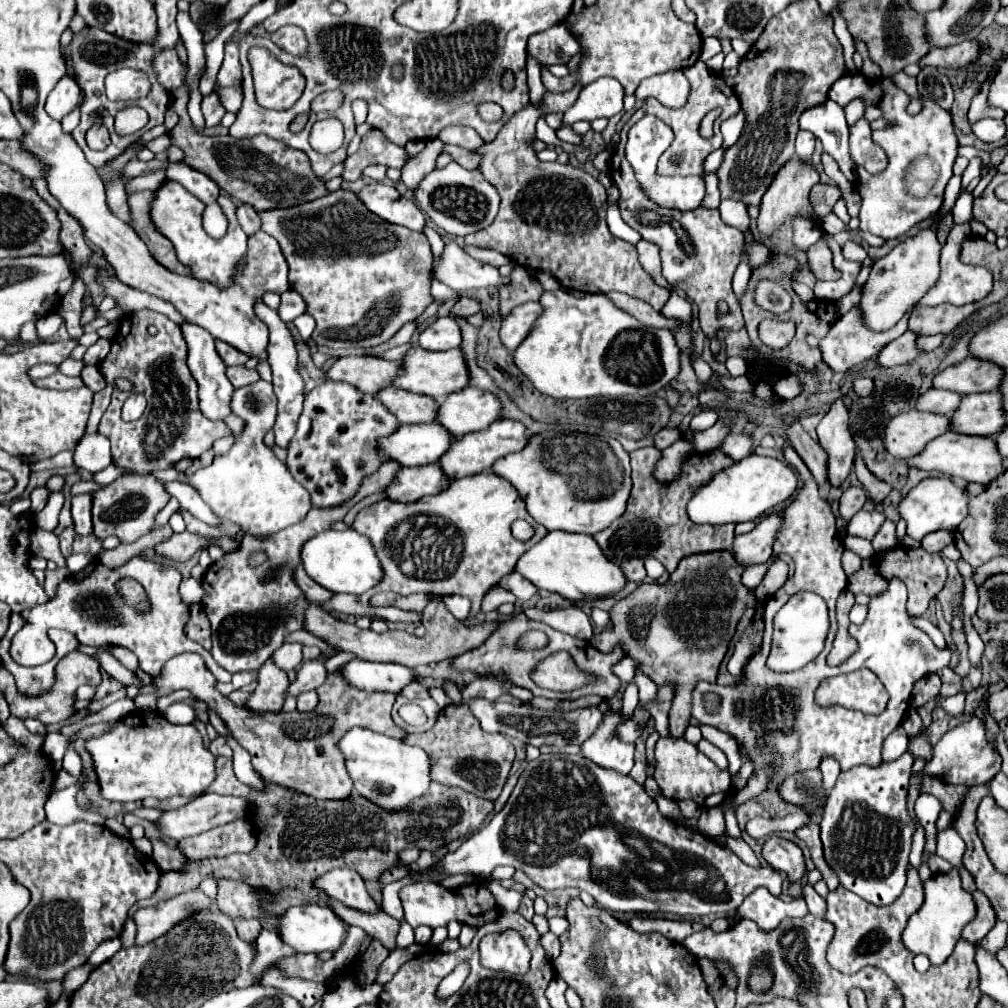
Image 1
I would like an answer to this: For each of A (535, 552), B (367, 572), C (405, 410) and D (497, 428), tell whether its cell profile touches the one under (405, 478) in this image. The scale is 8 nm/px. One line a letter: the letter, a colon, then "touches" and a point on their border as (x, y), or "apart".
A: apart
B: apart
C: apart
D: touches (443, 472)

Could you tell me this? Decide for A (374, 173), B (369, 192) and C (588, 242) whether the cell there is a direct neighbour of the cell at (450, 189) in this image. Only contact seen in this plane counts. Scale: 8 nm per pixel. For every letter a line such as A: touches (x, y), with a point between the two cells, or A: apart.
A: apart
B: touches (420, 208)
C: touches (498, 205)

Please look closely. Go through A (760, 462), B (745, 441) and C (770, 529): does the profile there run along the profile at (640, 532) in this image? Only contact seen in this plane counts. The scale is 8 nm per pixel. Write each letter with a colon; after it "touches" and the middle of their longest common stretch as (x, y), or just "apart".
A: touches (695, 493)
B: touches (724, 454)
C: touches (732, 543)

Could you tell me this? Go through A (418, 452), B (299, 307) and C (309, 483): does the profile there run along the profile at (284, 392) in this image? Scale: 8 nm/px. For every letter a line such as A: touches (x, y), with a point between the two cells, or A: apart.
A: apart
B: touches (281, 318)
C: touches (297, 421)

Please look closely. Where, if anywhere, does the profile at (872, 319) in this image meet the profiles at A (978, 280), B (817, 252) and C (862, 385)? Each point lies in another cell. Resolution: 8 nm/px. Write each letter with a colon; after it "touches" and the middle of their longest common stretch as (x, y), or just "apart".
A: touches (935, 280)
B: apart
C: apart

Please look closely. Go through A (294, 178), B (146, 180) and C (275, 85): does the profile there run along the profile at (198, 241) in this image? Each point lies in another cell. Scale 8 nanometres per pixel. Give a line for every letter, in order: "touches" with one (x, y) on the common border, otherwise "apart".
A: touches (231, 197)
B: touches (160, 185)
C: apart

